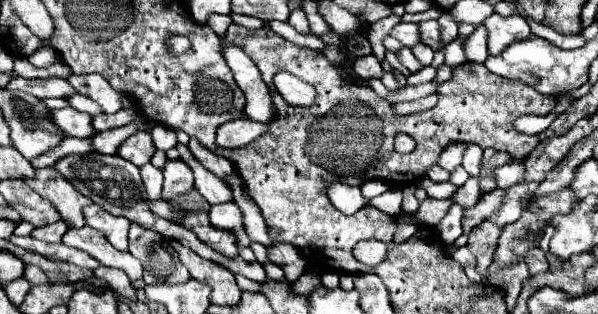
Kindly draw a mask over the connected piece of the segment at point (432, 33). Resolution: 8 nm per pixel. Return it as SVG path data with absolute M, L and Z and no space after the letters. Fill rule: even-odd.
M436 20L422 22L422 24L420 24L420 36L422 36L422 42L428 44L430 48L434 48L434 50L440 50L440 48L442 48L440 24L438 24Z

